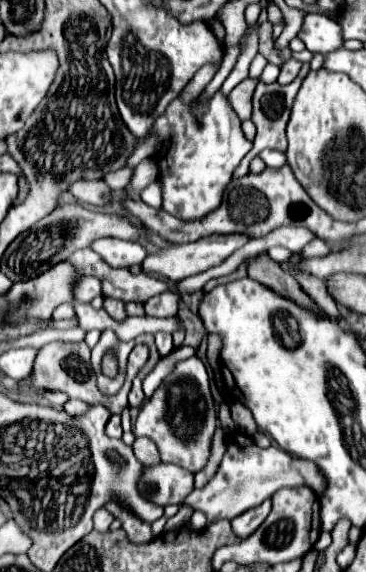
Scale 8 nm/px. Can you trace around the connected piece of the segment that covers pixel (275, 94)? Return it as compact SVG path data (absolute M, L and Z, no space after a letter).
M306 62L300 70L300 74L288 84L288 86L280 86L278 82L274 84L262 84L258 82L256 90L254 90L254 114L252 114L252 122L256 124L256 138L254 138L254 146L252 150L246 154L241 160L239 166L233 173L233 178L241 178L249 173L250 162L266 148L270 150L280 150L284 152L286 150L286 124L288 124L288 118L290 118L290 108L292 108L292 100L302 84L302 80L306 78L306 74L310 72L310 64Z

